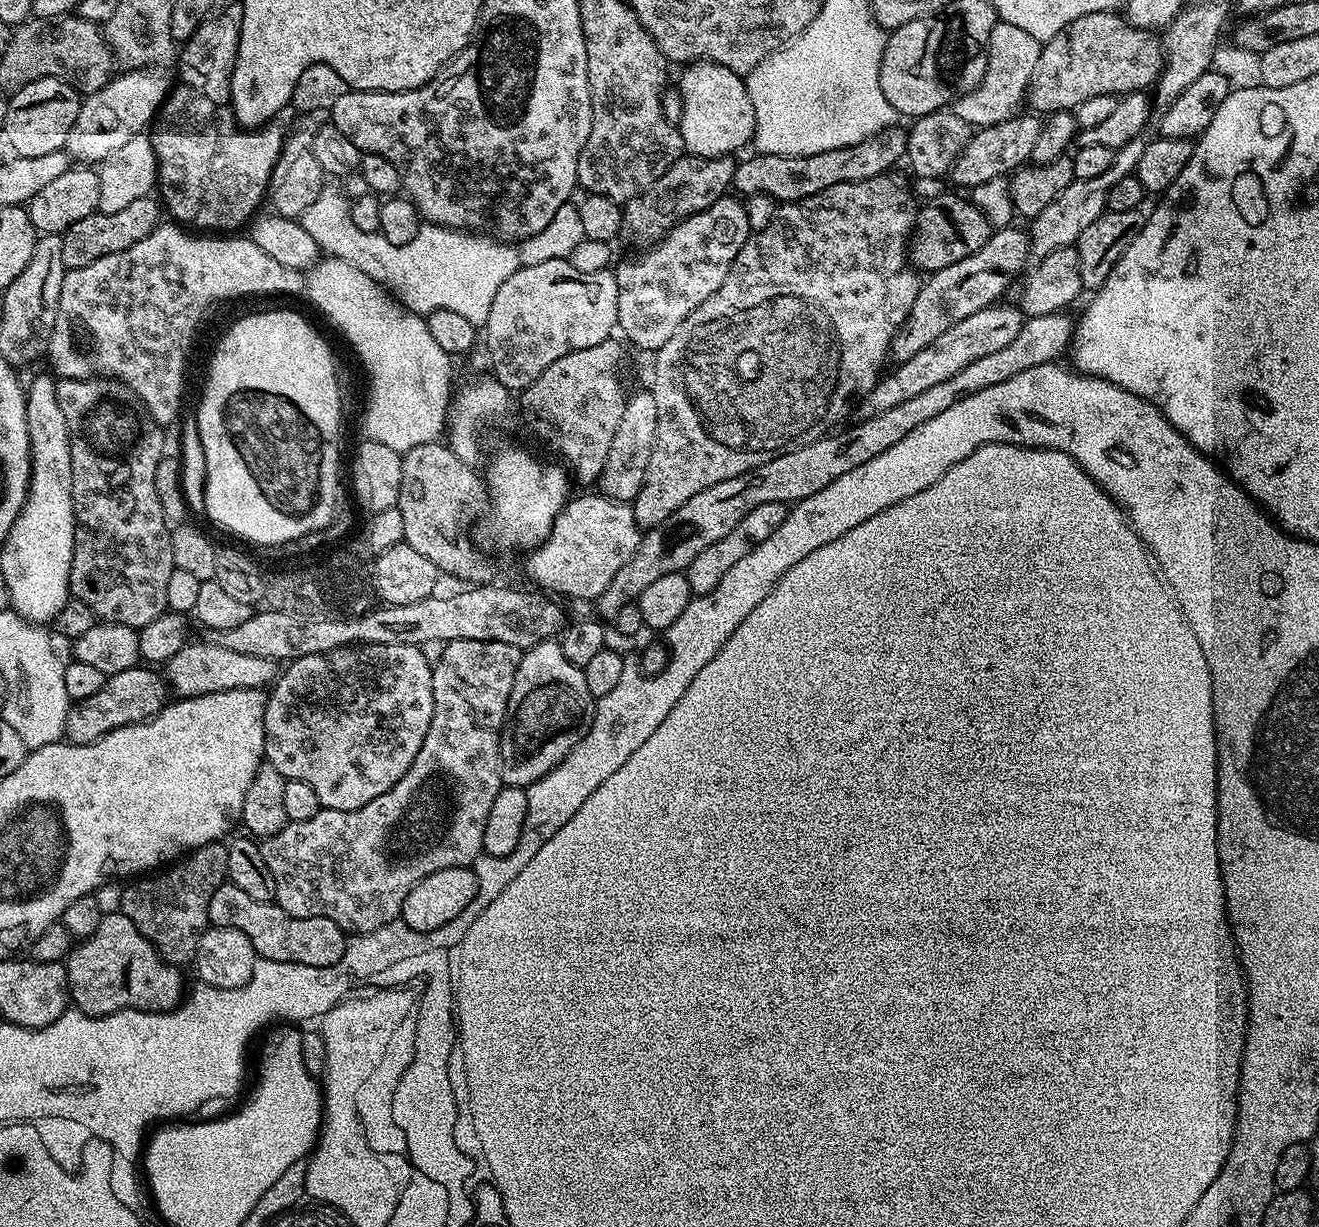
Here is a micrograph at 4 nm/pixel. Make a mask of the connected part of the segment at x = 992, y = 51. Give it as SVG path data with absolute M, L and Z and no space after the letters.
M998 22L990 34L986 74L982 82L966 95L959 96L956 103L951 105L951 112L958 114L962 122L972 125L976 130L1006 122L1010 117L1017 115L1028 95L1028 87L1034 74L1034 66L1038 66L1041 47L1041 41L1030 38L1026 30L1018 30L1018 26Z

